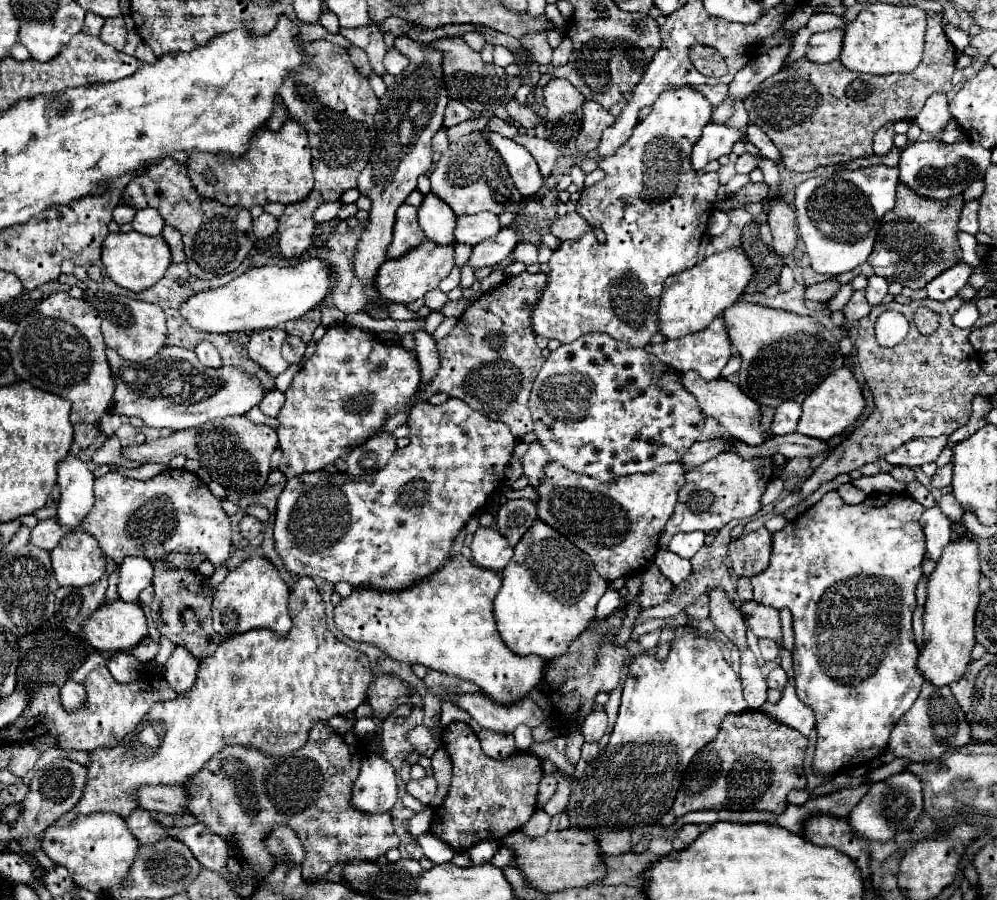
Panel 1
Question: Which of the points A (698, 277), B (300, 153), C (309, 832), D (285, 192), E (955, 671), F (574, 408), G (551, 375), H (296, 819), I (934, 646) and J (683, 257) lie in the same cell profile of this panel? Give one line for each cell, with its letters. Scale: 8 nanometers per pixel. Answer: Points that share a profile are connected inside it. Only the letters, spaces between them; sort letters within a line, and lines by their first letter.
A
B D
C H
E I
F G
J

